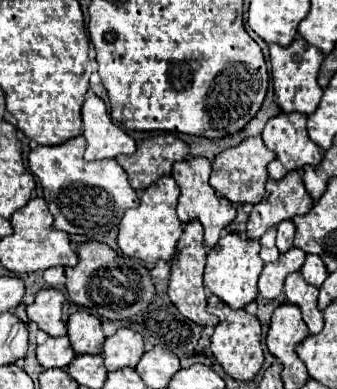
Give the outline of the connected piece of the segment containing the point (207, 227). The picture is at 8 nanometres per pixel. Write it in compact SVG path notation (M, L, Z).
M188 158L182 162L176 162L172 168L172 178L176 180L180 188L180 200L178 200L178 218L182 224L190 220L198 220L204 226L204 244L206 248L214 248L220 240L222 230L236 218L236 208L232 202L218 198L214 188L208 184L210 178L210 162L206 158Z

